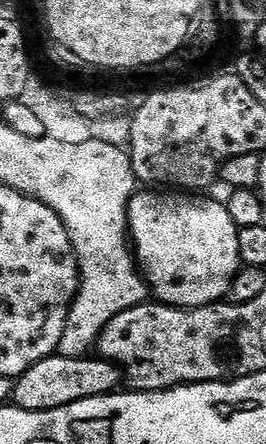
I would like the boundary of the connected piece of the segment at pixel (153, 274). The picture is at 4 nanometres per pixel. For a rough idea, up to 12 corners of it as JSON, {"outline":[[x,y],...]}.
{"outline":[[134,193],[127,233],[152,297],[222,301],[242,267],[225,204]]}

